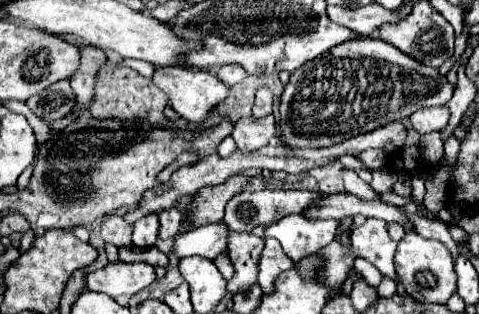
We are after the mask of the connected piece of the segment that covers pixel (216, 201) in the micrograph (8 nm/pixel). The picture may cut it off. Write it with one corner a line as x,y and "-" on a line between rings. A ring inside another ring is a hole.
233,175
231,179
227,179
227,183
221,183
219,187
207,187
199,193
195,193
195,203
191,203
191,223
193,229
209,225
209,223
217,223
217,219
223,219
223,209
227,205
227,201
241,193
247,185
249,185
251,177
247,175

